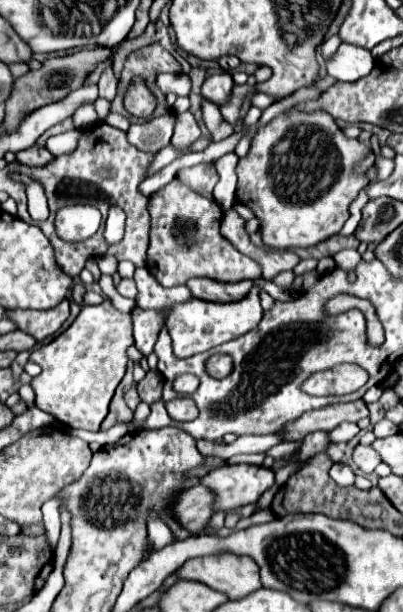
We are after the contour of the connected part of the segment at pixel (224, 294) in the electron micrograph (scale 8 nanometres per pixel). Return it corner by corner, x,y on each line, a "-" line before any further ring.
194,279
194,281
188,281
188,287
196,299
212,301
212,303
236,303
248,295
248,291
254,287
254,283
242,281
242,283
234,283
234,285
218,285
216,281

